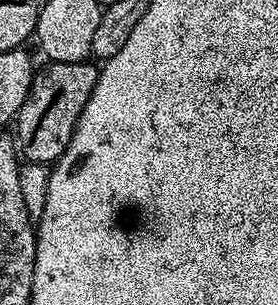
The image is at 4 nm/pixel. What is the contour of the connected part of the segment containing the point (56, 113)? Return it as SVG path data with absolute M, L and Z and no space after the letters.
M53 62L35 75L28 98L18 111L16 125L16 144L21 155L34 164L53 165L64 154L78 125L80 114L98 81L99 65L94 62Z

